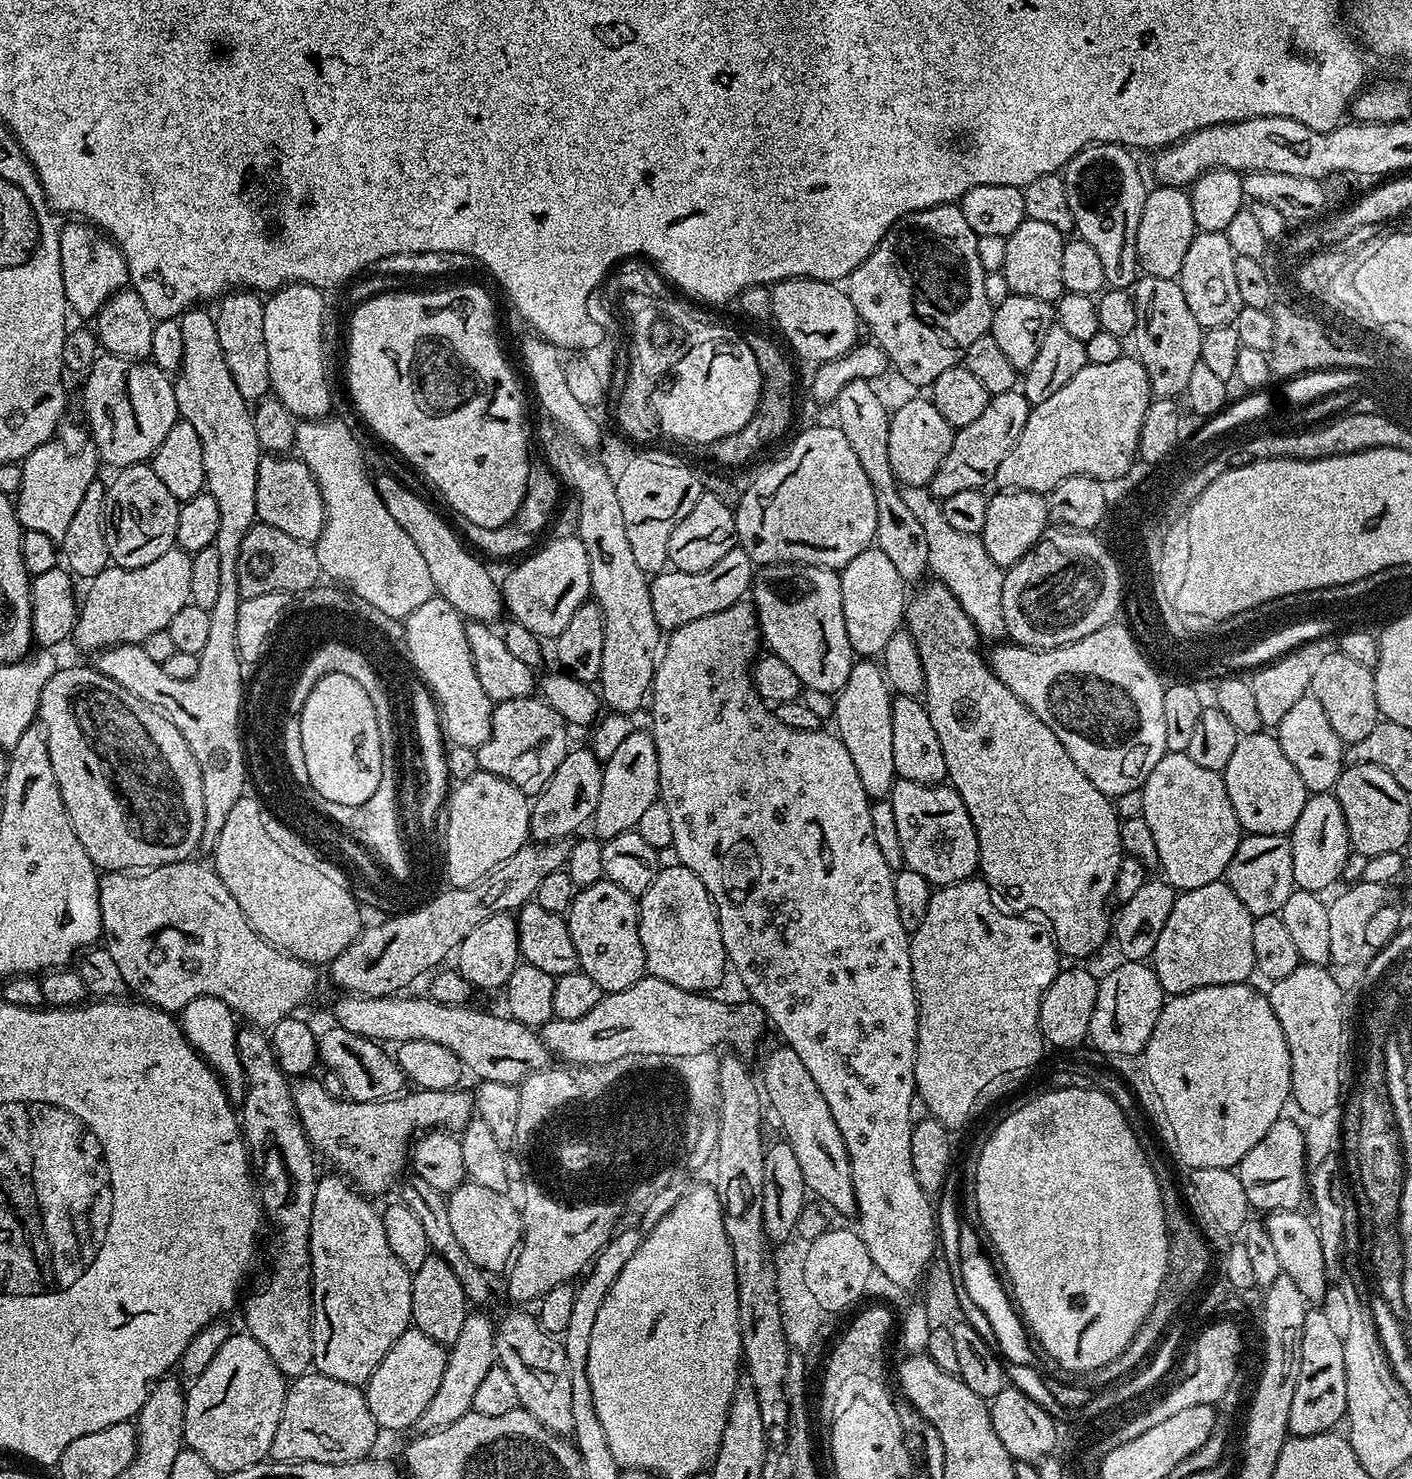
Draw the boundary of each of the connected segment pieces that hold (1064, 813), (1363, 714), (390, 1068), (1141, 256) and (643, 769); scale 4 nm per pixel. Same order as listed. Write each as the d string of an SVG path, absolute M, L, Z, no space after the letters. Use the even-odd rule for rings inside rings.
M931 582L925 588L920 588L916 593L911 593L910 599L906 604L906 631L914 638L914 646L918 646L918 658L922 658L922 674L924 675L924 691L922 700L926 705L931 725L937 731L938 741L942 744L942 755L948 767L947 783L956 789L956 793L966 802L966 810L974 822L974 830L978 834L978 846L980 847L980 867L979 875L985 884L992 889L993 893L1009 909L1015 910L1020 914L1041 912L1045 916L1047 927L1050 929L1056 946L1065 957L1068 956L1092 956L1104 943L1110 940L1110 912L1108 916L1107 900L1113 899L1112 890L1118 878L1118 866L1124 859L1126 853L1119 838L1121 818L1117 815L1116 805L1078 766L1074 766L1074 758L1066 754L1066 746L1058 742L1054 730L1034 714L1034 710L1027 708L1022 702L1022 698L1014 695L1010 689L992 673L992 665L980 653L982 637L977 632L974 622L967 616L958 598L947 586L939 582Z
M1330 650L1318 665L1314 674L1311 695L1322 702L1322 710L1326 710L1326 718L1330 718L1330 726L1334 726L1334 734L1343 740L1345 745L1358 742L1374 730L1381 719L1378 698L1376 697L1376 678L1373 669L1354 662L1354 658L1346 658L1339 650Z
M331 1026L318 1036L318 1060L329 1072L338 1074L344 1083L344 1096L353 1102L391 1100L405 1091L404 1072L391 1055L383 1052L377 1041L354 1034L339 1026Z
M1153 187L1146 198L1146 206L1142 206L1142 218L1138 218L1137 265L1154 278L1177 279L1186 258L1186 250L1190 250L1190 242L1197 231L1188 192L1184 188Z
M633 730L629 736L622 738L618 750L614 750L614 754L610 754L610 758L603 761L602 767L602 794L598 794L598 806L590 821L591 831L601 842L623 832L633 831L643 812L657 803L660 795L658 750L654 746L651 731Z

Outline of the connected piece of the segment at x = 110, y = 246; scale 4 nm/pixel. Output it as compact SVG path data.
M68 222L68 225L60 228L60 257L62 258L62 282L66 302L75 315L77 312L80 316L95 317L115 292L129 287L128 263L120 253L120 245L115 244L110 236L105 236L99 228L87 222Z

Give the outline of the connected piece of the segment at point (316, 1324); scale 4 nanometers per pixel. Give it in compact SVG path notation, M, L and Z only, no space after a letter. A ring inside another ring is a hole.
M321 1175L316 1181L314 1190L314 1210L310 1214L310 1238L308 1249L310 1250L310 1262L312 1263L312 1368L324 1376L338 1378L338 1382L346 1382L357 1386L367 1385L368 1380L378 1370L378 1362L386 1358L390 1346L402 1338L402 1334L408 1331L412 1324L412 1273L394 1258L394 1250L386 1243L386 1230L382 1230L382 1215L371 1199L359 1188L355 1187L351 1180L339 1175Z

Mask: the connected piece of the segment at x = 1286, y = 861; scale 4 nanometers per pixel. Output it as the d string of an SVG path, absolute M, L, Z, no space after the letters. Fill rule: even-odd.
M1278 834L1245 835L1238 850L1234 850L1234 858L1230 858L1226 883L1230 890L1234 890L1234 894L1238 894L1238 902L1246 906L1253 918L1277 915L1282 902L1286 902L1286 898L1290 898L1296 888L1291 839Z

